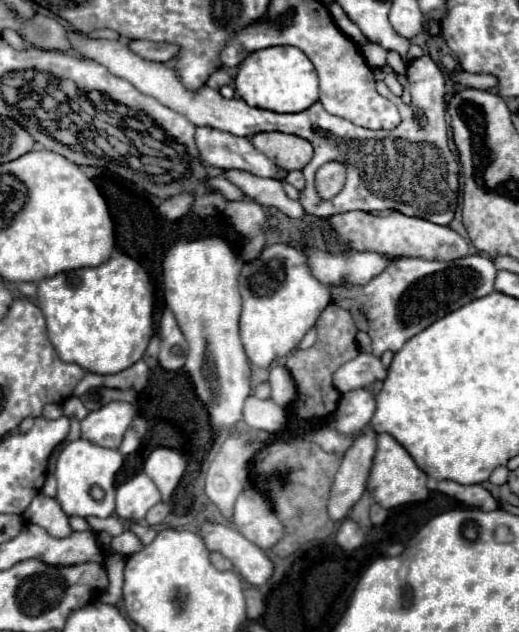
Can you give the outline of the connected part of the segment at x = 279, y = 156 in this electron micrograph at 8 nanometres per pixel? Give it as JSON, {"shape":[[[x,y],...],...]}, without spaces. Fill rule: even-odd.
{"shape":[[[260,132],[252,136],[252,144],[264,152],[282,170],[302,170],[312,160],[312,144],[304,138],[284,132]]]}

